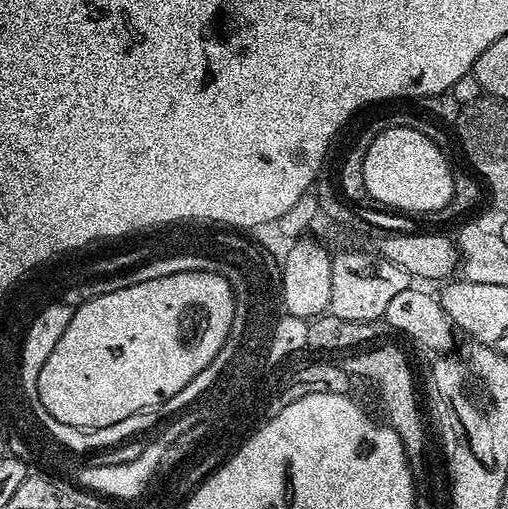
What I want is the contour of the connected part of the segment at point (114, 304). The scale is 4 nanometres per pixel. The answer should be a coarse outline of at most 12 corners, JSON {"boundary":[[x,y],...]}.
{"boundary":[[225,276],[85,301],[40,367],[68,427],[164,404],[225,345]]}

